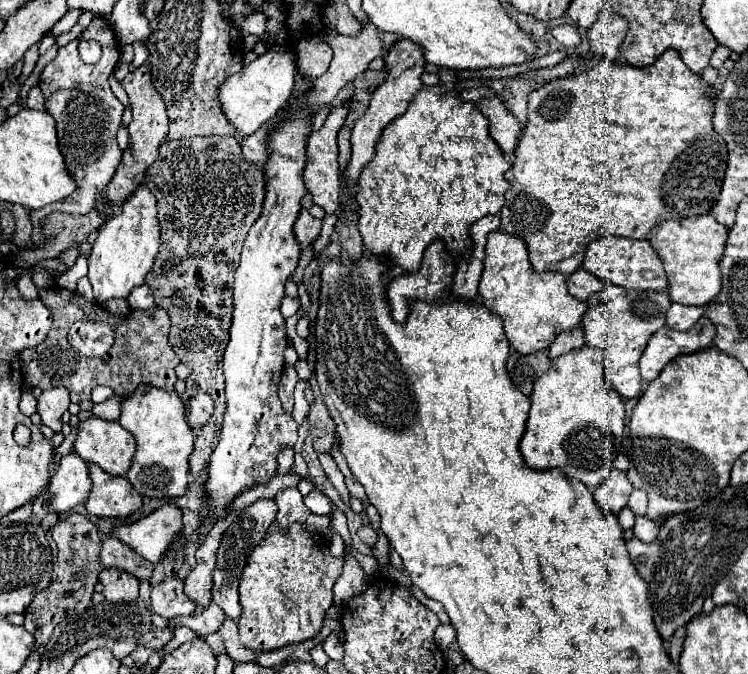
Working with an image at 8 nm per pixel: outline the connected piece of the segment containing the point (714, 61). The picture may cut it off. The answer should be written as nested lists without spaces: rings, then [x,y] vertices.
[[[719,45],[719,47],[713,51],[713,57],[711,57],[711,67],[719,69],[719,67],[725,63],[725,59],[727,59],[729,55],[731,55],[731,49],[729,49],[729,47]]]

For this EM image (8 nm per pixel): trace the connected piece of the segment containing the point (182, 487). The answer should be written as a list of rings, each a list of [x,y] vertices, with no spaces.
[[[139,385],[133,397],[121,403],[119,423],[135,437],[137,451],[127,471],[127,479],[135,491],[151,499],[173,499],[187,491],[189,455],[193,451],[193,433],[185,421],[185,405],[175,391]]]

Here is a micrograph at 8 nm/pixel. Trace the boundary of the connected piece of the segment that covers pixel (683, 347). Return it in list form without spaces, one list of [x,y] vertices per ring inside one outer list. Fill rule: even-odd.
[[[701,317],[691,331],[671,331],[667,325],[655,331],[651,341],[647,343],[641,357],[641,377],[645,381],[653,381],[659,377],[661,369],[673,361],[681,353],[701,351],[713,345],[715,327],[707,317]]]

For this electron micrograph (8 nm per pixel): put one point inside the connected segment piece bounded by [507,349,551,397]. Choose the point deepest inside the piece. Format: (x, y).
(524, 369)

